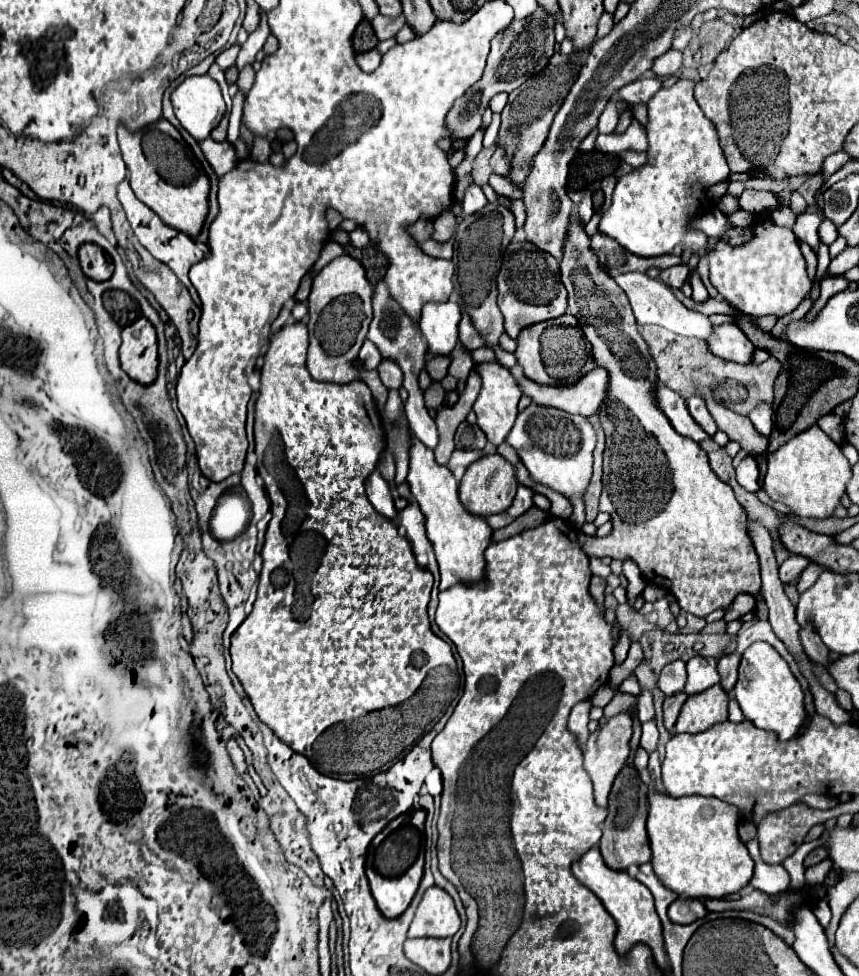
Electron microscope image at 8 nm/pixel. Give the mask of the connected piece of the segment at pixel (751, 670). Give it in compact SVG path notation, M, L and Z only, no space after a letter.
M752 643L742 653L734 697L740 703L746 719L750 719L758 729L778 733L780 741L788 741L792 735L796 735L806 715L804 693L798 679L792 675L788 663L780 657L780 653L768 643Z

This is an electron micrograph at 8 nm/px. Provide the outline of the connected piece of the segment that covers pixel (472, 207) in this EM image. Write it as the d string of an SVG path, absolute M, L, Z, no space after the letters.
M470 185L464 193L464 201L462 201L462 211L464 215L474 215L478 213L484 205L488 203L484 191L478 187L478 185Z

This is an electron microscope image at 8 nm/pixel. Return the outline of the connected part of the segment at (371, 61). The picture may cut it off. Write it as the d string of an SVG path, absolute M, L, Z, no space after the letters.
M378 49L366 51L366 53L356 53L356 63L362 67L364 73L372 73L382 61L382 55L378 53Z

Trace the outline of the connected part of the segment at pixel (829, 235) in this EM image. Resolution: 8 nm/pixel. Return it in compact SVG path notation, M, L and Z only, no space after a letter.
M824 219L824 221L820 223L820 227L818 227L818 235L820 235L820 239L822 239L826 245L830 245L830 243L836 241L836 237L838 237L838 227L836 227L834 223L830 223L830 219Z

